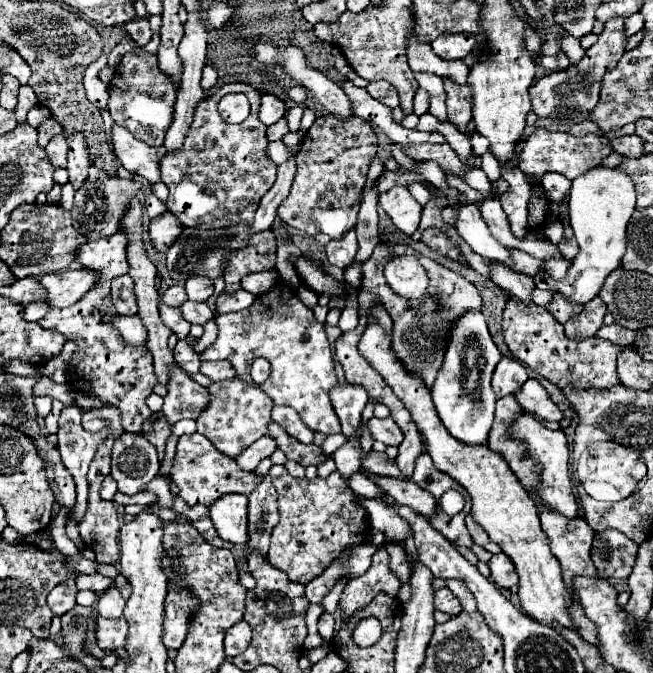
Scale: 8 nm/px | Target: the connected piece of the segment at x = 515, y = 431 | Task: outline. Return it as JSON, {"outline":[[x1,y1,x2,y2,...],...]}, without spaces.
{"outline":[[521,414,519,420,511,426,511,436,527,442,529,456,543,464,543,474,541,474,543,480,541,480,541,488,539,488,541,500,547,506,551,506,555,512,559,512,567,518,575,518,579,512,579,506,573,496,573,486,569,480,569,446,567,446,567,438,565,438,563,430,549,430,541,422,537,422,533,416]]}

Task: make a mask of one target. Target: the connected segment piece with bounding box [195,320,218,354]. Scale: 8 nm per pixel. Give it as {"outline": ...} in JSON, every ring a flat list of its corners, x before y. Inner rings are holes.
{"outline":[[211,320,203,325,204,333,200,338,195,351,199,354,210,346,217,338,218,331,211,331]]}

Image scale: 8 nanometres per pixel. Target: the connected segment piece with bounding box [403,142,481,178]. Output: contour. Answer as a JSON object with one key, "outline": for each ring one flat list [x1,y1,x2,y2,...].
{"outline":[[443,142,443,144,419,144,419,146,403,148,403,150,407,152,409,158,413,158,417,162,433,160,443,168,445,174,451,172,451,174,457,174,459,178,463,178,469,168,475,168,481,164,481,158,475,158,475,156,471,156,467,162,463,162,447,142]]}

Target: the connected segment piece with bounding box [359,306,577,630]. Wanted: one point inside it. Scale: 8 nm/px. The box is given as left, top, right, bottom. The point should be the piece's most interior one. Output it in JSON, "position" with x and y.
{"position":[500,504]}

